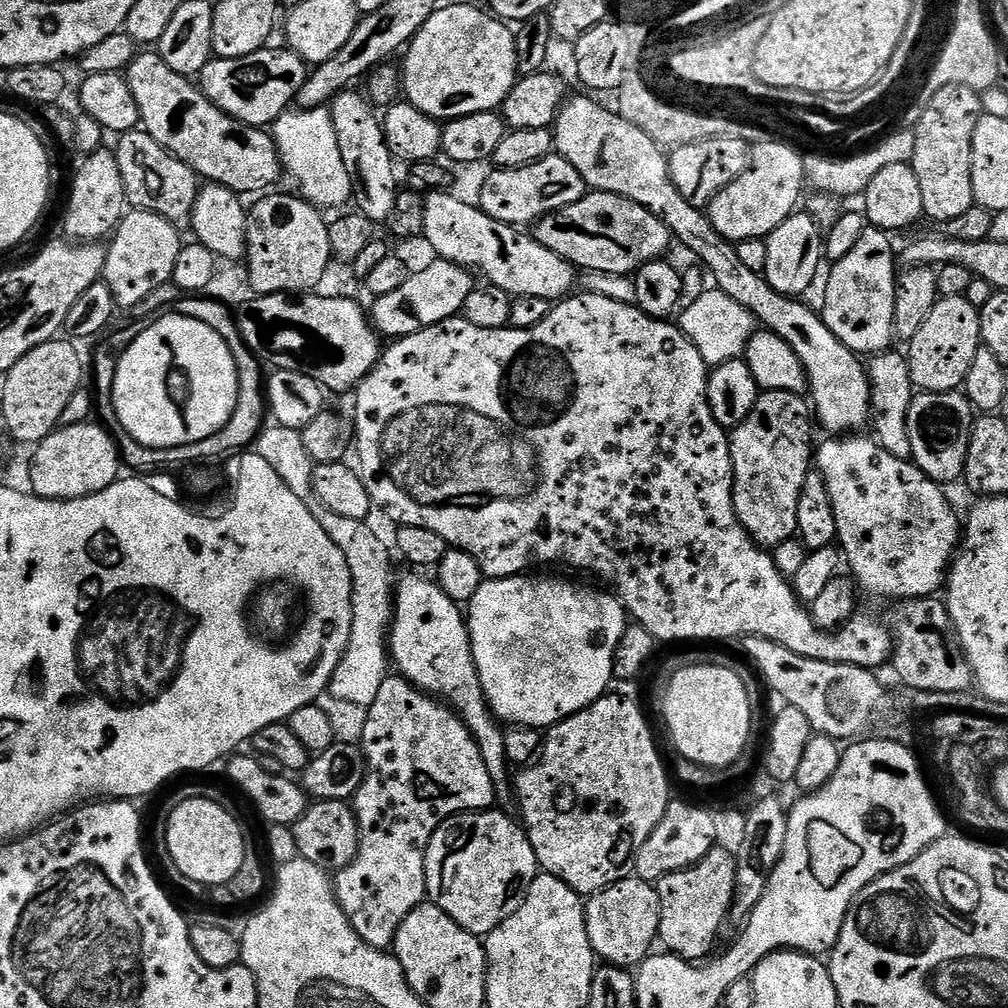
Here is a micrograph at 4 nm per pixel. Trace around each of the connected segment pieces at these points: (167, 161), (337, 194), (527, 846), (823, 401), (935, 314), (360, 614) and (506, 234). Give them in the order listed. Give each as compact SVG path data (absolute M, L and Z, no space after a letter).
M137 130L135 132L125 132L119 137L120 145L115 145L116 161L122 170L124 179L124 192L128 196L128 204L133 209L153 212L159 216L164 216L171 220L173 224L180 226L182 222L191 221L192 211L196 206L196 199L202 187L201 177L186 162L182 162L173 152L168 152L149 132Z
M327 107L306 108L303 110L289 110L271 125L270 131L276 137L276 147L280 149L280 159L285 171L292 175L296 183L295 191L309 204L315 204L321 210L340 208L354 192L354 176L344 165L340 147L336 145L336 131L332 125L332 113Z
M496 811L462 812L459 816L443 820L426 850L427 899L454 918L462 930L481 938L487 938L498 926L502 926L506 918L510 918L510 914L514 914L514 910L518 910L518 906L522 906L524 895L538 875L536 851L527 831L517 821L516 825L506 813Z
M591 95L575 96L565 103L556 118L555 151L582 174L589 189L625 196L650 210L677 241L681 240L702 263L708 264L708 272L716 283L713 285L719 291L730 294L730 298L746 306L767 331L778 334L778 338L787 342L790 350L798 354L808 375L810 400L819 427L821 424L828 434L856 434L867 424L869 427L874 416L874 401L865 361L835 336L817 309L815 312L807 308L803 299L778 294L761 273L749 270L743 264L742 258L738 258L736 244L714 230L707 211L694 207L674 186L670 160L661 145L625 120L619 111L612 109L611 112L598 101L591 100L596 99Z
M967 295L945 296L937 299L930 318L922 322L922 330L907 341L906 355L913 385L922 392L954 392L970 374L970 362L982 347L980 313Z
M329 510L321 511L319 518L322 530L326 530L326 534L330 534L330 538L334 538L338 550L342 550L352 575L352 633L350 634L348 648L345 650L343 658L340 659L340 664L332 675L330 696L333 696L336 700L341 700L344 704L357 704L360 710L364 710L374 702L374 698L378 698L378 690L382 687L382 682L390 674L389 640L392 617L394 615L393 553L390 551L390 548L390 553L388 553L387 546L367 528L369 525L363 520L344 518Z
M432 190L427 193L428 201L423 201L423 239L428 239L435 255L442 260L461 264L463 268L478 271L489 284L506 290L515 298L534 294L534 298L546 298L559 302L576 287L577 269L569 260L564 260L554 250L546 250L536 241L535 235L526 233L519 227L498 222L490 218L475 203L467 204L448 190Z

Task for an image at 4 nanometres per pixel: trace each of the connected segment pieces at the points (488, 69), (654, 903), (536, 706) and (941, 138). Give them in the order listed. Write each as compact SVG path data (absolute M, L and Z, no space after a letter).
M448 4L437 7L408 45L402 67L402 92L407 103L437 122L457 120L479 112L494 112L503 105L518 79L516 32L491 11L483 12L472 4Z
M625 878L608 888L603 888L601 892L587 897L584 913L590 944L597 957L608 966L631 969L639 965L653 951L652 943L655 945L660 935L660 899L656 893L656 884L646 880Z
M521 574L502 578L501 580L485 579L478 586L478 594L468 601L466 605L466 619L468 632L472 636L472 653L478 666L480 681L484 690L484 696L488 699L488 706L497 721L508 726L519 726L524 730L547 730L553 724L560 724L566 718L578 714L583 708L588 708L594 701L609 691L608 683L613 683L612 671L616 665L616 651L624 637L624 631L628 629L630 617L624 611L623 604L616 599L611 591L595 592L592 588L583 588L580 584L571 584L568 580L559 580L556 576L532 576L536 574Z
M946 86L938 90L924 110L920 123L915 125L916 141L910 161L918 186L922 186L922 206L927 219L943 222L966 214L975 204L972 181L972 143L982 109L981 93L970 86Z

